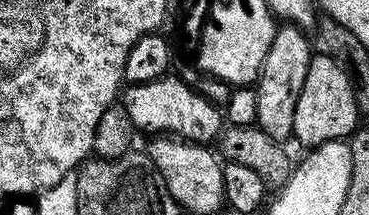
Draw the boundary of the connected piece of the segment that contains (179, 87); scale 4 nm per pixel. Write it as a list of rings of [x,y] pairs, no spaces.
[[[166,76],[154,82],[144,82],[138,86],[124,87],[119,103],[127,110],[136,129],[164,132],[169,136],[184,138],[187,142],[209,144],[220,139],[223,133],[223,114],[209,98],[204,98],[197,90],[192,90],[181,78]]]

